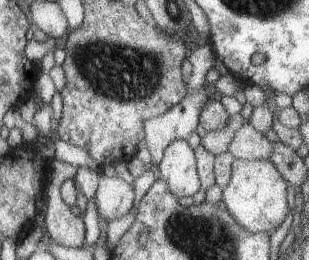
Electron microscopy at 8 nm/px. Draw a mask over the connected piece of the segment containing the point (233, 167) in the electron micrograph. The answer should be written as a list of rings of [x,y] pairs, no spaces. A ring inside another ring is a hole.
[[[233,159],[230,164],[229,182],[222,188],[221,202],[226,206],[226,211],[246,231],[269,233],[275,230],[285,214],[287,214],[287,184],[279,174],[275,165],[267,159],[251,159],[244,161]]]

